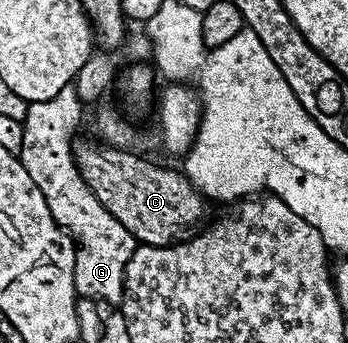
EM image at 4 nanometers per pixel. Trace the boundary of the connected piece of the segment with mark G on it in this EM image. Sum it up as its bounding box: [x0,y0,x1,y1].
[16,85,140,304]

